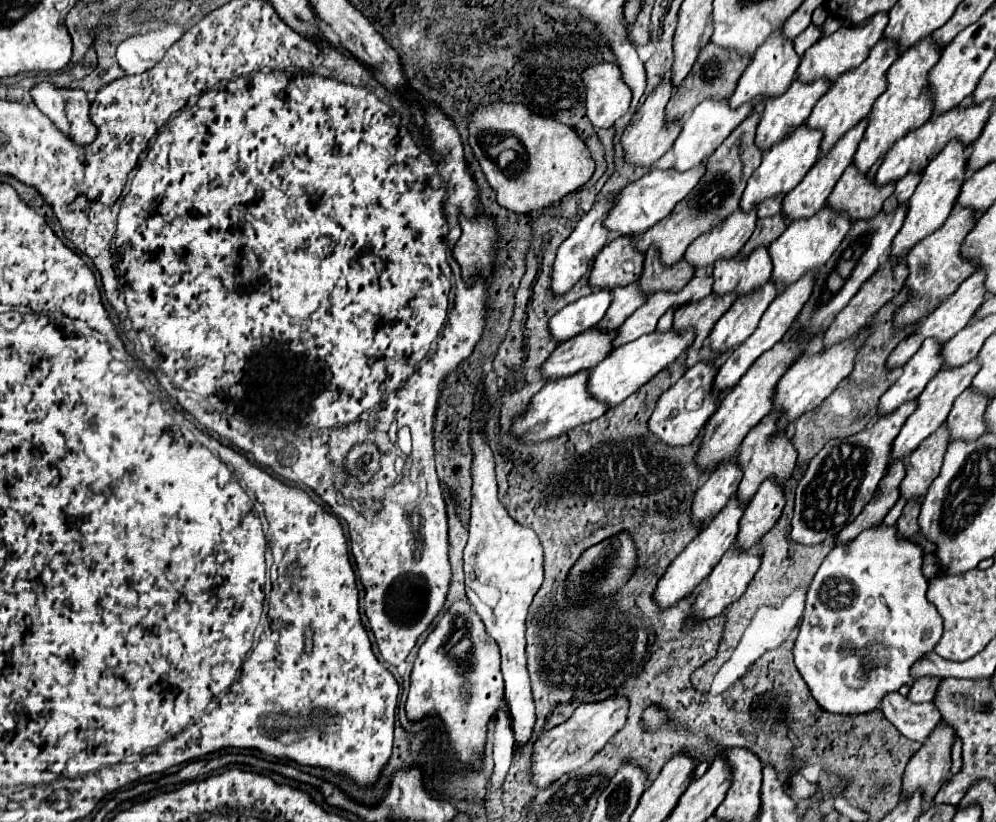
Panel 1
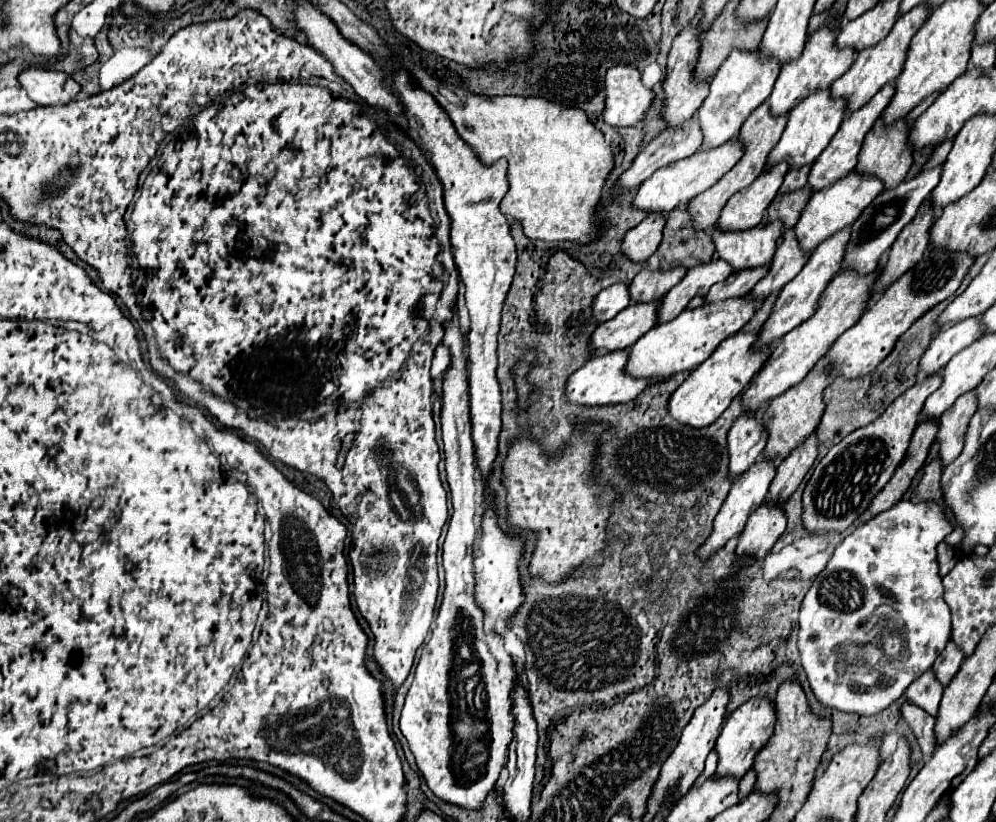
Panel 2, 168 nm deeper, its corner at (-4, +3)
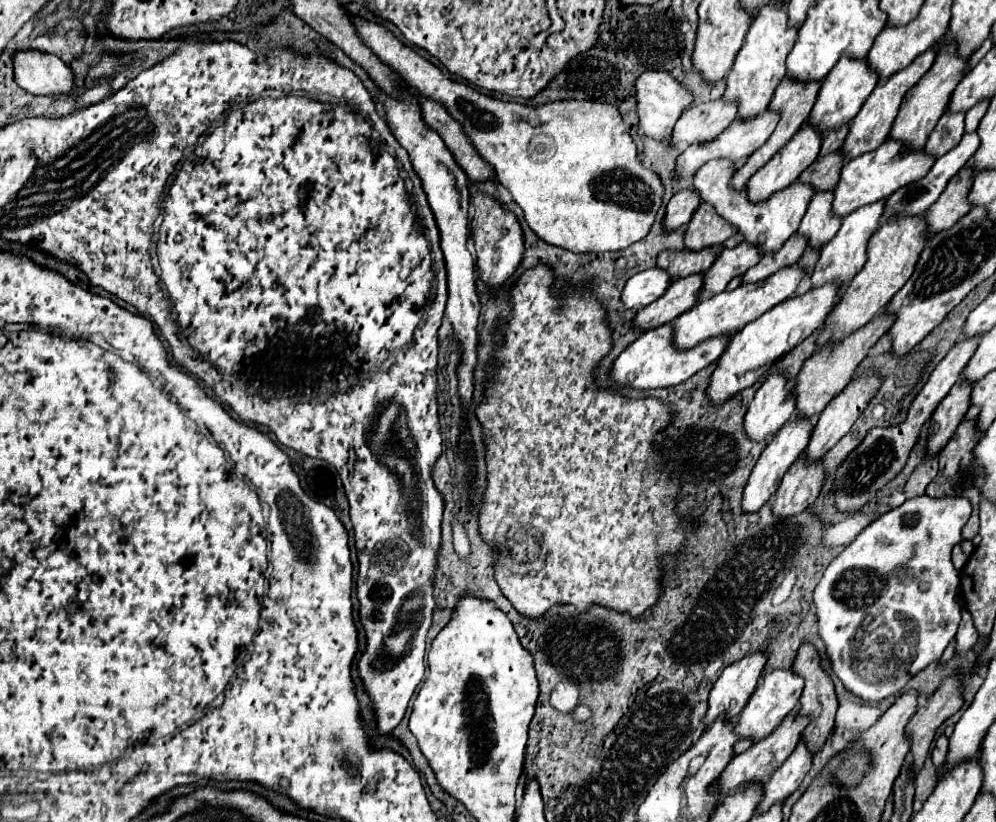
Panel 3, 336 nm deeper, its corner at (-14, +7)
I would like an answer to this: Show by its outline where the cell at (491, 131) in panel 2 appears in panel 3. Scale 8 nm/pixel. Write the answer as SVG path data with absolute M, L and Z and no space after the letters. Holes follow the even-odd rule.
M352 17L360 37L370 49L386 61L394 71L404 75L404 81L420 91L424 97L444 103L450 115L464 127L478 153L494 165L496 177L502 187L510 189L514 201L524 211L528 227L548 245L568 249L572 253L604 253L620 251L644 239L662 205L664 187L656 171L642 165L638 149L624 125L620 111L606 103L596 101L554 101L542 107L526 107L512 101L486 97L464 83L450 81L436 65L422 59L410 47L402 45L386 27Z

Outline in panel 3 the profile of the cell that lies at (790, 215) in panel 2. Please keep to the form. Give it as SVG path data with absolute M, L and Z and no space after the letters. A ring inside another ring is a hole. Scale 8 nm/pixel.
M840 149L834 153L822 155L798 177L798 181L814 185L816 191L834 189L836 181L840 179L840 169L842 169L844 161L846 161L846 157L840 153Z

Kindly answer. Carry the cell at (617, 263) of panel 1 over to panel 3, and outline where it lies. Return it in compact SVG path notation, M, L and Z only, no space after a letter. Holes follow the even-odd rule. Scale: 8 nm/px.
M684 187L682 191L678 191L668 207L666 207L666 219L664 219L664 225L668 229L678 229L682 225L686 225L690 219L692 219L692 213L698 209L700 205L700 195L692 189L692 187Z

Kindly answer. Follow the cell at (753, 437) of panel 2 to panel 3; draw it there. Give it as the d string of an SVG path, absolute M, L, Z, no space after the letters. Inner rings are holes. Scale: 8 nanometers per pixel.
M774 371L756 391L744 417L744 429L752 441L772 439L776 431L796 415L792 383L784 371Z

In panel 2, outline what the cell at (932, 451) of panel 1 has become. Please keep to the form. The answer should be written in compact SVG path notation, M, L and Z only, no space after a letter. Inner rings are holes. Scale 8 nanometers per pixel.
M974 391L964 393L956 399L956 403L942 413L938 419L938 433L934 445L938 447L938 459L944 465L950 465L964 447L964 433L970 417L976 413L976 397Z

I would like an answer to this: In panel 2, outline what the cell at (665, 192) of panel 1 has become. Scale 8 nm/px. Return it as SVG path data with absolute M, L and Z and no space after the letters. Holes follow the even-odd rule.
M732 139L732 141L726 141L724 145L720 145L712 151L698 151L692 157L674 161L674 163L658 169L650 179L646 179L640 185L640 189L632 201L632 207L638 211L644 211L644 213L654 213L654 211L656 213L670 213L680 203L690 201L696 195L710 189L740 157L742 157L742 149L740 149L738 141Z

